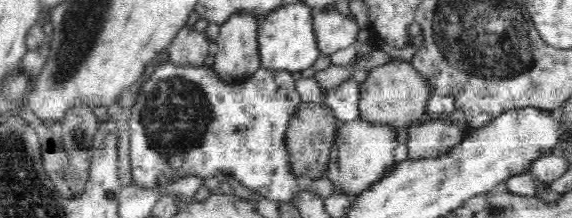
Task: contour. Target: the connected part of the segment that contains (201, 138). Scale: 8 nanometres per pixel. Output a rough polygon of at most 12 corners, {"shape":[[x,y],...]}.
{"shape":[[161,62],[129,120],[132,185],[228,173],[292,202],[290,72],[227,86]]}

